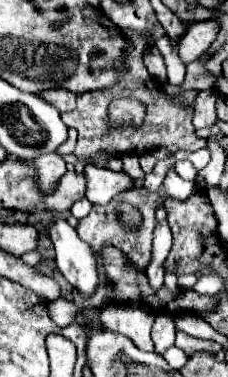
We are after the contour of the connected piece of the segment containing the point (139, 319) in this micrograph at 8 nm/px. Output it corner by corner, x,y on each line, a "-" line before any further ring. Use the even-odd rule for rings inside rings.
110,304
100,312
100,326
112,332
126,334
140,350
154,352
154,344
150,340
152,314
146,314
146,310
142,308

